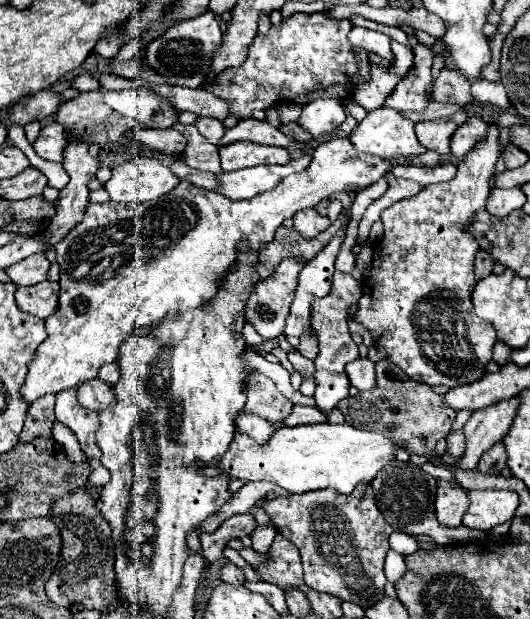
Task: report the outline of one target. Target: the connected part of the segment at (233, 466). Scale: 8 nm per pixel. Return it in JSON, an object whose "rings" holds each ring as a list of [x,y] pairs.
{"rings":[[[310,424],[310,426],[280,426],[266,444],[256,444],[250,436],[236,430],[228,452],[216,466],[202,468],[208,478],[228,474],[244,482],[272,482],[292,494],[310,490],[334,488],[340,494],[350,494],[358,482],[372,482],[380,468],[394,460],[396,444],[378,432],[352,428],[350,424]]]}

